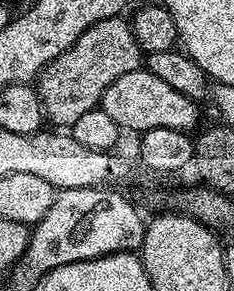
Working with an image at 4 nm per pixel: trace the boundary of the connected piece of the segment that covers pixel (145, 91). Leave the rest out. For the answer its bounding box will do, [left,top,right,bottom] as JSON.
[100,68,200,132]

